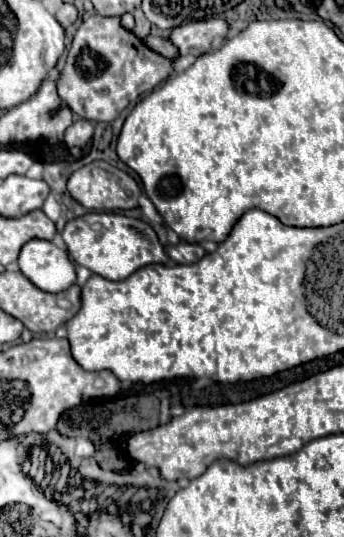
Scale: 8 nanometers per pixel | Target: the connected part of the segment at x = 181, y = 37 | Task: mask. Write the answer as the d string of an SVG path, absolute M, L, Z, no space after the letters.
M209 18L209 20L189 22L173 28L169 40L179 50L181 56L187 56L187 54L201 56L211 50L211 42L217 36L221 38L227 36L227 22L219 18Z

